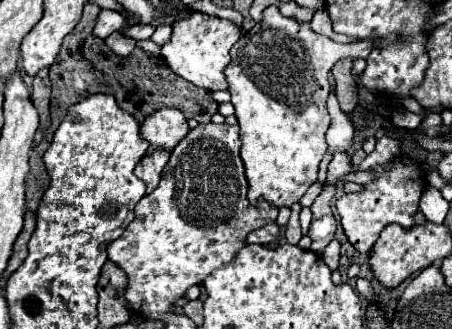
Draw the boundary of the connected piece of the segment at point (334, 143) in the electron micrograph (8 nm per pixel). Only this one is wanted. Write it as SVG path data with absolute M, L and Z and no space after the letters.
M335 92L329 94L327 108L329 108L329 116L331 116L331 126L327 130L327 144L329 144L329 152L335 156L337 152L347 152L353 146L355 130L353 130L353 124L349 122L349 118L339 108Z

